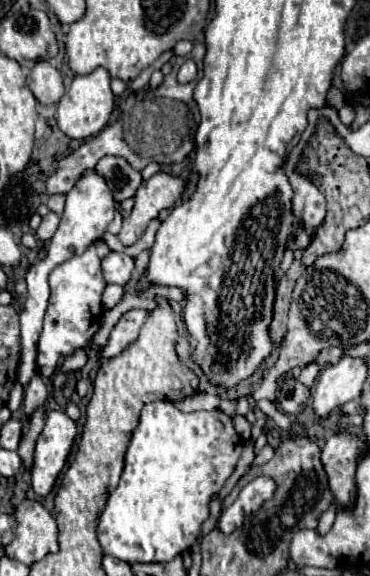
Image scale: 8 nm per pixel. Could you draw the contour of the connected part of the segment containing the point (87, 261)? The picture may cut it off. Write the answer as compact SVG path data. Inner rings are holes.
M104 241L92 243L82 255L76 255L54 267L50 273L50 301L44 317L44 329L38 339L38 373L52 377L64 357L86 345L100 327L104 315L102 293L106 279L102 275L102 259L110 253Z

